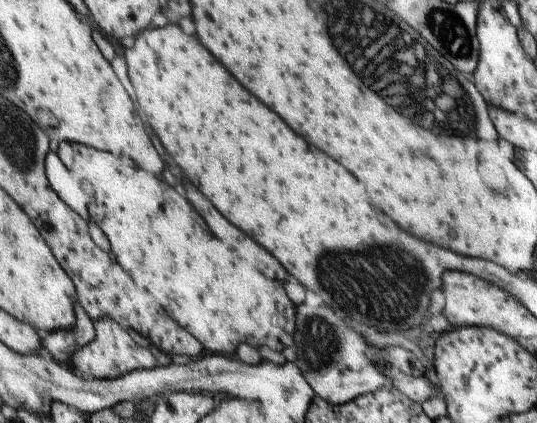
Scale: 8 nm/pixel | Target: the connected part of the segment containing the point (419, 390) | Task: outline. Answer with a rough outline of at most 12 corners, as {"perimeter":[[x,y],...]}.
{"perimeter":[[391,365],[378,368],[392,386],[422,403],[433,396],[433,370],[423,377],[405,374]]}

